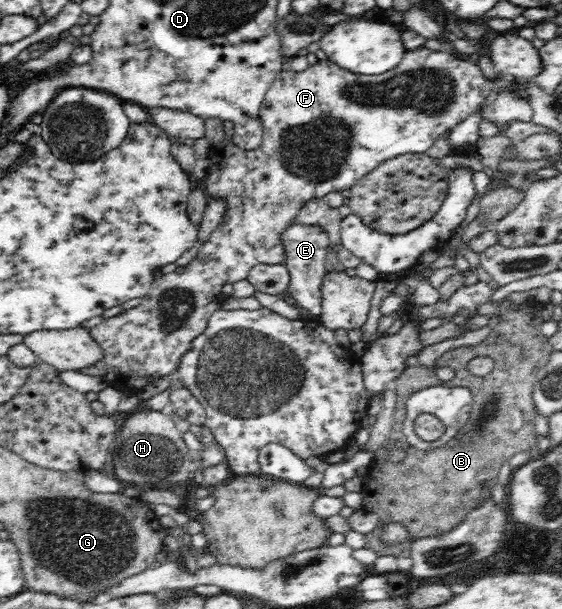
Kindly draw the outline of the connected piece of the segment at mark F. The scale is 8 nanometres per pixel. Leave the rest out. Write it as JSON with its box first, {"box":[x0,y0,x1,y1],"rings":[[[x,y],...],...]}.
{"box":[76,46,532,395],"rings":[[[424,46],[406,51],[395,68],[376,75],[343,70],[328,59],[318,60],[301,72],[282,71],[270,84],[261,103],[262,145],[252,151],[244,151],[231,142],[234,126],[226,122],[226,142],[217,142],[211,149],[211,164],[203,177],[203,191],[210,200],[219,199],[225,205],[225,214],[218,229],[198,247],[198,254],[191,264],[176,268],[172,273],[158,275],[150,293],[142,298],[138,306],[102,320],[94,329],[90,329],[90,336],[102,348],[102,359],[90,367],[76,370],[76,373],[100,377],[108,386],[125,395],[135,394],[162,378],[171,378],[182,355],[192,347],[193,340],[207,329],[210,316],[220,310],[222,285],[226,281],[234,283],[247,279],[248,272],[254,266],[283,263],[285,251],[281,244],[281,233],[295,223],[298,211],[310,199],[322,198],[332,191],[350,189],[359,179],[389,159],[404,154],[423,154],[442,133],[459,125],[482,103],[495,98],[498,93],[514,93],[529,102],[532,99],[530,94],[516,86],[526,81],[530,80],[517,80],[500,73],[495,78],[484,76],[475,59],[457,57],[449,50],[435,51]]]}

